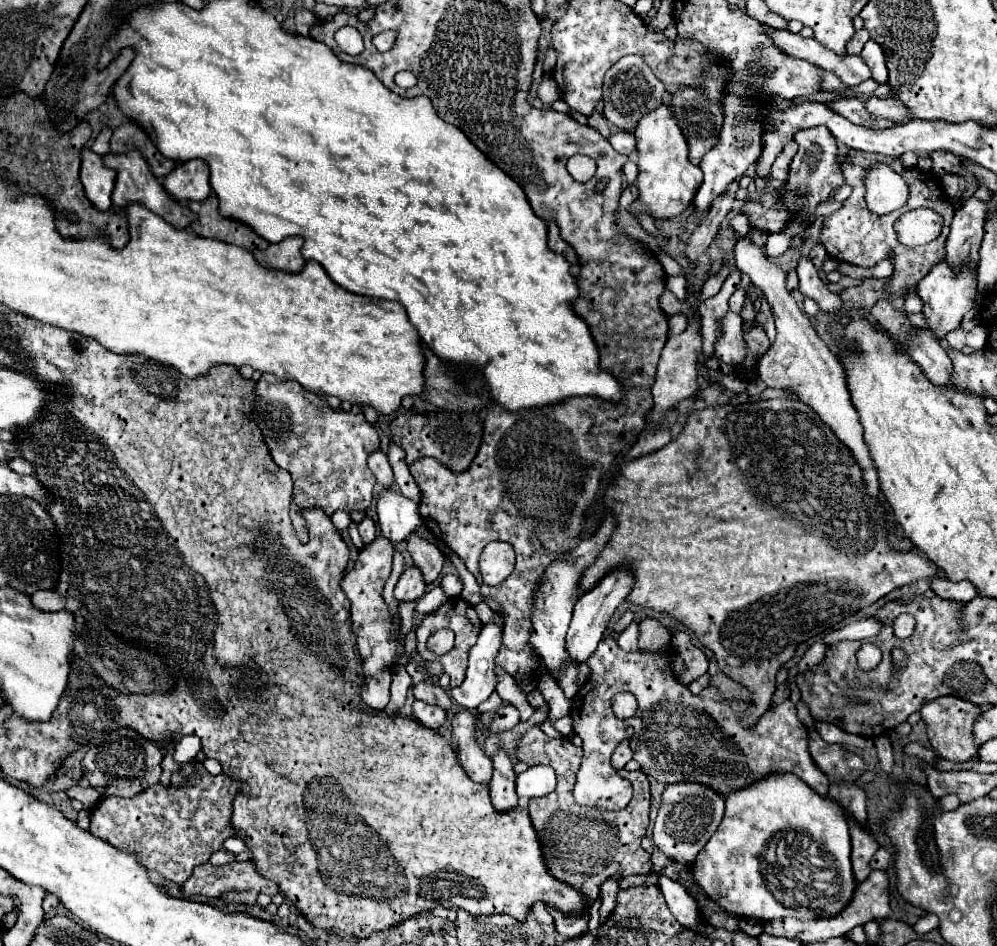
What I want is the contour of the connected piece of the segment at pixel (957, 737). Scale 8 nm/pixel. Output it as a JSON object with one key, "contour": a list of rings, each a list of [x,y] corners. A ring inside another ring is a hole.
{"contour":[[[941,696],[941,698],[927,702],[921,708],[921,716],[923,716],[923,722],[927,726],[927,736],[929,736],[931,746],[935,748],[935,752],[941,758],[953,760],[953,762],[967,762],[967,760],[977,756],[979,748],[973,742],[971,728],[975,724],[975,720],[979,718],[979,714],[981,714],[979,706],[975,706],[967,700],[961,700],[957,696]]]}

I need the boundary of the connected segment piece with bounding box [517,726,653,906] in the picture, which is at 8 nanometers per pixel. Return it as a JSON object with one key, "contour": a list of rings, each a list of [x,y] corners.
{"contour":[[[539,726],[529,728],[523,738],[517,742],[517,760],[525,762],[527,766],[549,764],[557,772],[557,788],[549,796],[529,800],[529,816],[531,824],[539,836],[543,846],[543,860],[549,872],[557,876],[557,880],[565,880],[565,884],[575,886],[587,900],[589,906],[595,902],[599,886],[609,880],[613,874],[619,878],[631,874],[649,874],[653,872],[651,856],[641,848],[641,838],[645,836],[649,824],[649,780],[643,772],[618,771],[620,776],[627,778],[633,784],[633,798],[631,802],[617,810],[601,810],[601,808],[585,808],[577,806],[573,800],[573,786],[577,766],[581,762],[583,748],[571,744],[569,738],[547,738]]]}

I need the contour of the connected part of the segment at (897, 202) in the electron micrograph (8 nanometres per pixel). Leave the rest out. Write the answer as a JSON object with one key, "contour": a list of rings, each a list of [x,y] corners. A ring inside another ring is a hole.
{"contour":[[[877,164],[867,172],[867,206],[871,212],[887,214],[901,208],[907,202],[909,188],[905,180],[887,168],[887,164]]]}

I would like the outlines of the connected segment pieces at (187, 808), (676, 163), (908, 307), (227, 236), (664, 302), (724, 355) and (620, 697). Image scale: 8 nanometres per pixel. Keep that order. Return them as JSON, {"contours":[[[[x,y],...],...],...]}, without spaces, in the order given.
{"contours":[[[[195,760],[183,764],[179,774],[187,778],[187,786],[183,788],[173,788],[173,786],[163,788],[161,784],[155,784],[135,798],[117,798],[117,796],[103,798],[93,808],[91,828],[89,828],[93,836],[113,844],[115,848],[121,848],[121,852],[143,852],[143,864],[151,870],[157,870],[159,874],[163,874],[167,880],[175,884],[183,884],[195,866],[205,864],[209,856],[223,846],[223,840],[235,834],[229,820],[233,814],[233,798],[241,788],[241,782],[229,778],[227,774],[211,776],[203,768],[203,764]]],[[[661,104],[657,110],[643,116],[635,128],[635,140],[637,140],[637,166],[639,174],[633,186],[637,188],[639,196],[629,206],[631,216],[647,214],[653,220],[669,220],[679,216],[683,210],[687,210],[693,204],[695,192],[701,186],[703,172],[699,166],[691,164],[687,154],[687,142],[677,126],[677,120],[671,116],[667,104]]],[[[915,290],[905,294],[905,312],[921,312],[921,298],[915,294]]],[[[213,194],[203,202],[189,202],[189,208],[199,216],[199,222],[191,226],[191,230],[197,236],[215,238],[215,240],[221,240],[227,244],[241,246],[251,252],[255,252],[257,248],[265,250],[269,246],[249,226],[235,222],[235,220],[229,220],[229,218],[223,218],[217,210],[217,204],[219,204],[217,196],[213,196]]],[[[663,292],[661,296],[659,296],[659,306],[661,306],[661,310],[663,312],[667,312],[669,316],[671,314],[677,314],[677,312],[683,312],[687,318],[689,318],[689,308],[685,306],[685,304],[681,304],[681,302],[677,302],[677,298],[671,294],[671,292]]],[[[727,312],[721,320],[721,334],[715,342],[715,356],[721,362],[735,366],[745,358],[745,342],[743,342],[743,320],[735,312]]],[[[621,692],[613,698],[613,714],[619,718],[619,720],[625,720],[625,718],[631,718],[637,710],[637,700],[633,694],[629,692]]]]}

